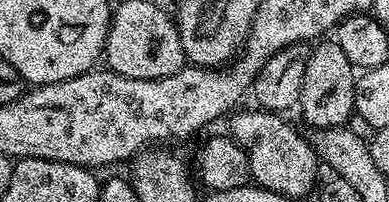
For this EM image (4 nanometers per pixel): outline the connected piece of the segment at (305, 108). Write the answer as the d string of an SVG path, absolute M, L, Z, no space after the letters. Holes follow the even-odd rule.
M322 39L306 54L304 63L304 83L300 87L298 105L302 117L315 130L336 129L347 124L349 117L355 116L354 83L356 70L348 63L344 51L340 51L337 40ZM330 40L330 41L326 41ZM318 45L318 46L317 46Z

